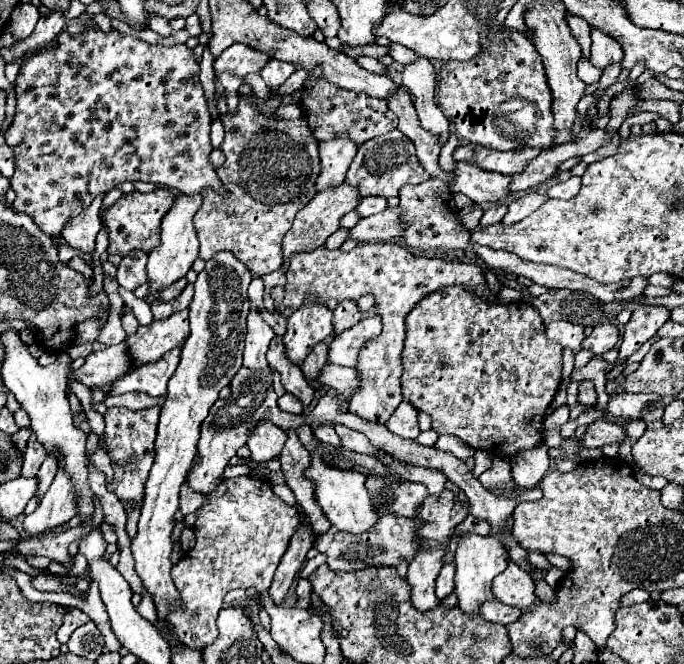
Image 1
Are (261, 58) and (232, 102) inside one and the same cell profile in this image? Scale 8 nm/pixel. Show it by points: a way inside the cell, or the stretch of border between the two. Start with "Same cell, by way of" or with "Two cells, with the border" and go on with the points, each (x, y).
Two cells, with the border (217, 78), (220, 77), (222, 73), (230, 73), (230, 75), (236, 75), (236, 77), (242, 78)

